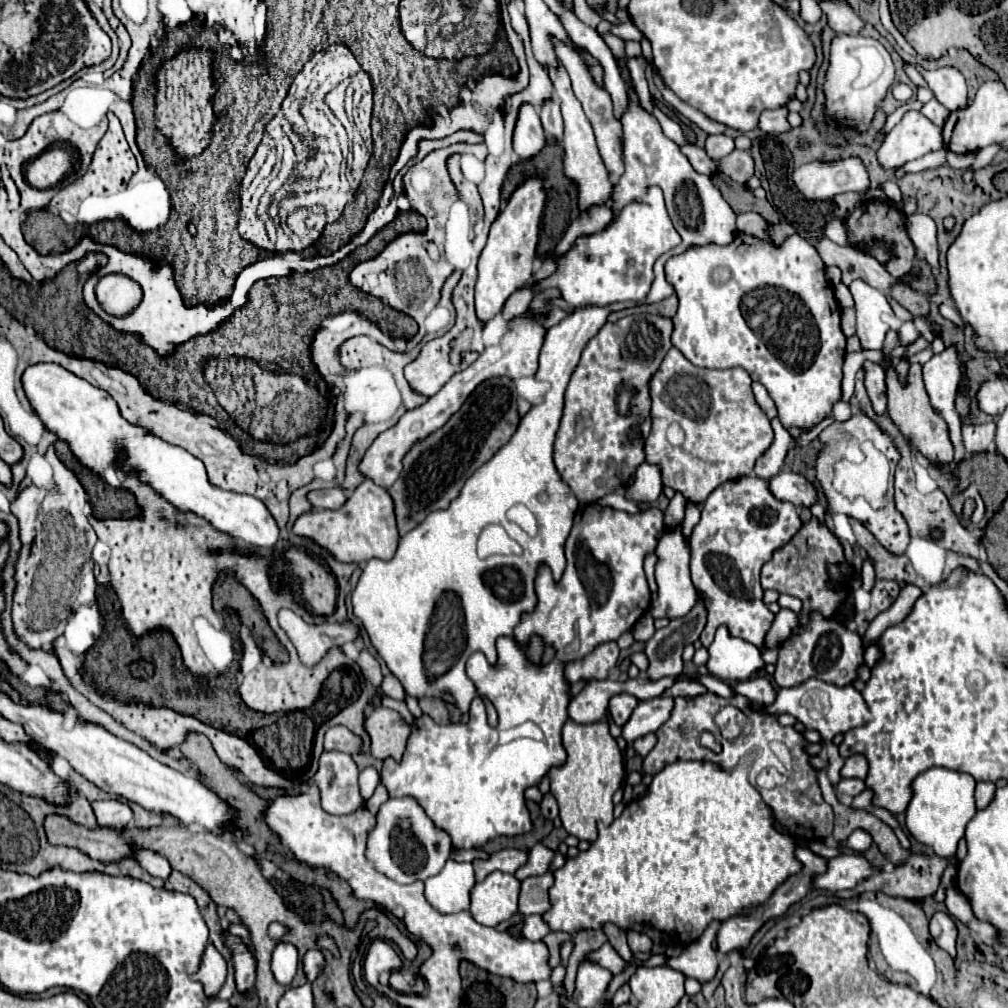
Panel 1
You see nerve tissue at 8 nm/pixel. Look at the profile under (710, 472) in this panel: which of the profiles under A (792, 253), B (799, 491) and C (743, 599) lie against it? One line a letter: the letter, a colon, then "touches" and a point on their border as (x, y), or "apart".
A: touches (709, 367)
B: apart
C: touches (722, 483)

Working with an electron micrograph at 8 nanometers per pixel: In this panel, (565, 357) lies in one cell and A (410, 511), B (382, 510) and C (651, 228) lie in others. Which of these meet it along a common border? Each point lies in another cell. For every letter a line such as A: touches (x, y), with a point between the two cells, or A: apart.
A: touches (464, 482)
B: touches (383, 559)
C: touches (602, 306)

